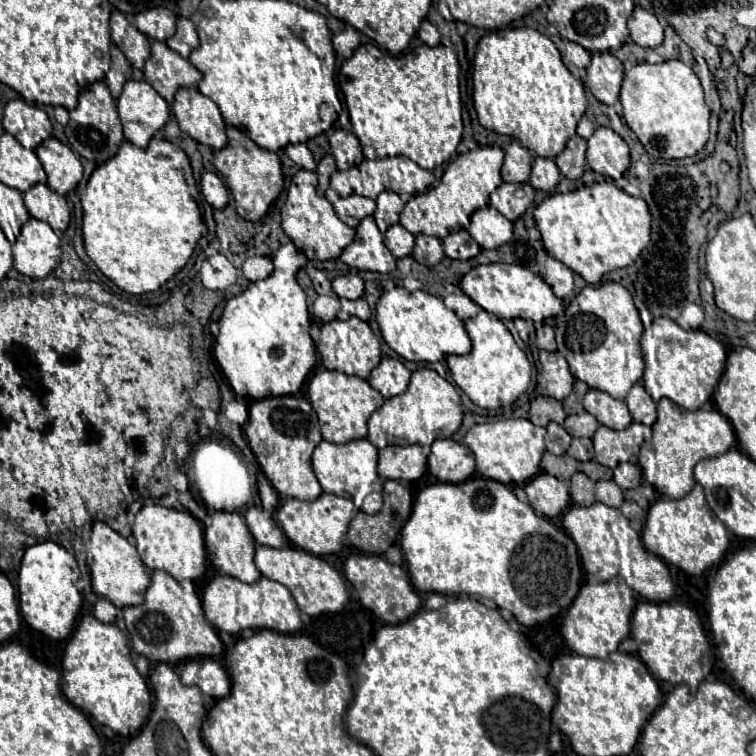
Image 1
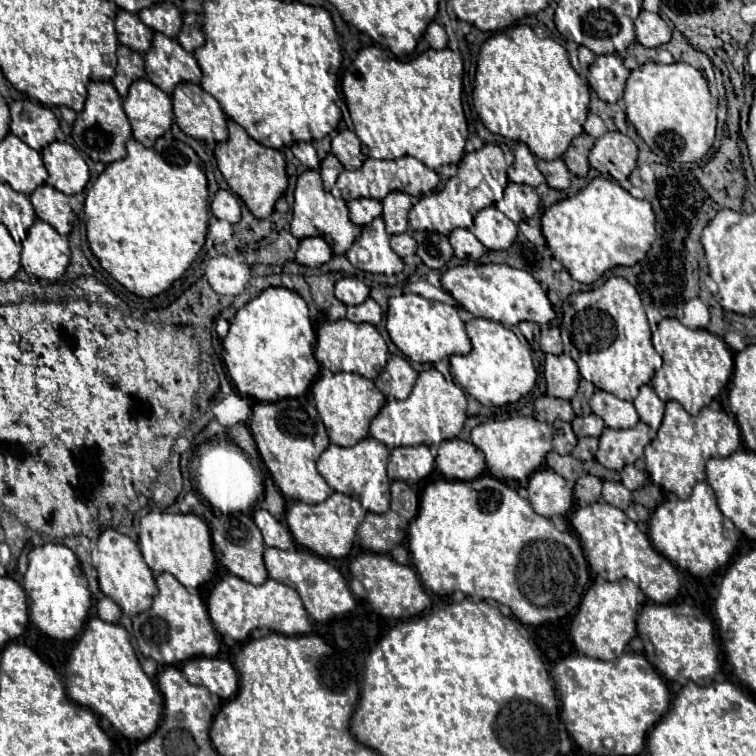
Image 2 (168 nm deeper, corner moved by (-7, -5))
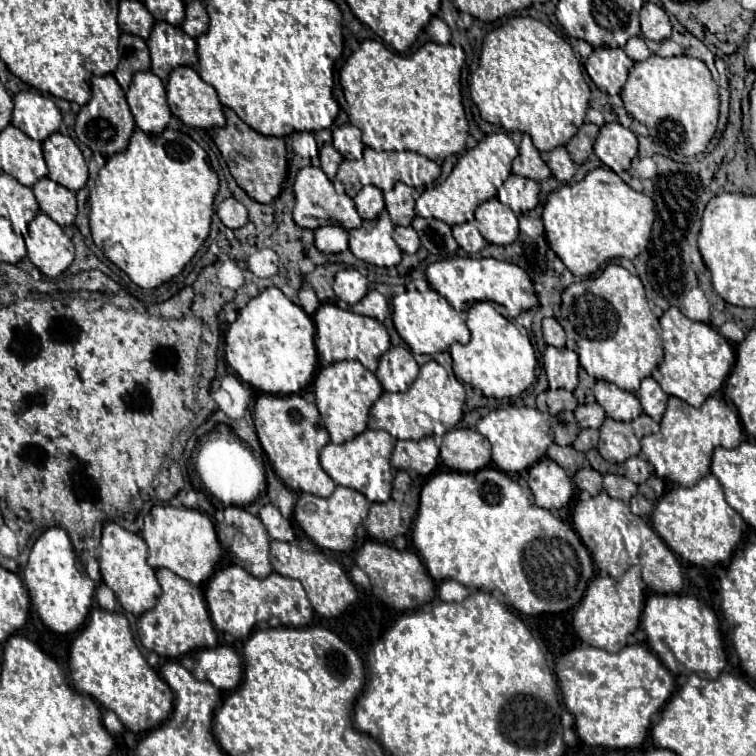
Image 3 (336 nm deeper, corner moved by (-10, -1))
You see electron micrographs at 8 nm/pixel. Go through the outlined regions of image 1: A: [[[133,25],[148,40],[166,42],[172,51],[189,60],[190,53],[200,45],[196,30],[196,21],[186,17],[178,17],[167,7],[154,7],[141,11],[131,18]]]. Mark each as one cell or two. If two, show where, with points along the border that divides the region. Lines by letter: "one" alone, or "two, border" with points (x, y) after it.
A: two, border (179, 17), (176, 20), (175, 30), (164, 41)

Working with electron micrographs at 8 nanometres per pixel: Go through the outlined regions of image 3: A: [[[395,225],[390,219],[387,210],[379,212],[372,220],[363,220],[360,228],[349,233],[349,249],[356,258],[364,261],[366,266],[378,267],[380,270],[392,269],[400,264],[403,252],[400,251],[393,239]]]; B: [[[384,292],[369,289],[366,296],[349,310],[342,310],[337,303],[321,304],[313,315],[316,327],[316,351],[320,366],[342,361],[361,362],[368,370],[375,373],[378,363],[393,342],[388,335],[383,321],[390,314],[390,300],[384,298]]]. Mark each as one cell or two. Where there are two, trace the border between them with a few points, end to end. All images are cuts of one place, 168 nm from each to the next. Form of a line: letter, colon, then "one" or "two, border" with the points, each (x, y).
A: one
B: two, border (350, 310), (374, 317), (382, 322)

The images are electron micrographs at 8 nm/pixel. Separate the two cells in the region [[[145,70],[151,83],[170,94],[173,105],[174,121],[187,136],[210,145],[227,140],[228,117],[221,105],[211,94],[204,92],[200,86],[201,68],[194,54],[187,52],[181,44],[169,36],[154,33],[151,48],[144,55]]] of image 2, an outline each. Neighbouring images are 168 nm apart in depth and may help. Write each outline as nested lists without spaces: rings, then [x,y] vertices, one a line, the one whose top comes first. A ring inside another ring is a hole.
[[[161,32],[154,33],[144,62],[150,82],[167,94],[172,94],[175,86],[183,82],[200,84],[202,73],[194,54]]]
[[[177,84],[170,98],[174,121],[187,136],[210,145],[227,140],[228,117],[211,94],[204,92],[200,84]]]

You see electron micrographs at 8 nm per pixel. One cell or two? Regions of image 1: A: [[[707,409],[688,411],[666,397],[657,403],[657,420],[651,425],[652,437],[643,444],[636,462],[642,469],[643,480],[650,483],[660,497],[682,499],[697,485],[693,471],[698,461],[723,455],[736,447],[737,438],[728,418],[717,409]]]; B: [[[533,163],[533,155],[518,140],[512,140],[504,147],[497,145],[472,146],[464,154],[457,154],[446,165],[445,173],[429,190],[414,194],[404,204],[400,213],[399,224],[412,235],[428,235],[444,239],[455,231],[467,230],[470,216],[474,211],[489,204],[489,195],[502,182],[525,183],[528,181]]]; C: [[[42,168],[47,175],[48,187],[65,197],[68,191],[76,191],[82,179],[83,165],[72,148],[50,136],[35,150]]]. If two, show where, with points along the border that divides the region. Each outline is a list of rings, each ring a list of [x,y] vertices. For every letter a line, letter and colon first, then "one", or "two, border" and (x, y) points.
A: one
B: two, border (504, 147), (503, 162), (500, 167), (500, 175), (503, 181)
C: one

